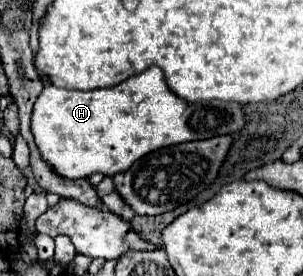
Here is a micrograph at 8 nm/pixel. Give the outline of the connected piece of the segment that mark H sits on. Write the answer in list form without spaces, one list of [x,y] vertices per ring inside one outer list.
[[[150,67],[108,89],[70,91],[46,85],[30,117],[30,131],[42,159],[64,179],[82,179],[92,173],[112,177],[156,149],[234,133],[242,125],[244,113],[238,103],[188,103],[168,89],[158,67]]]

